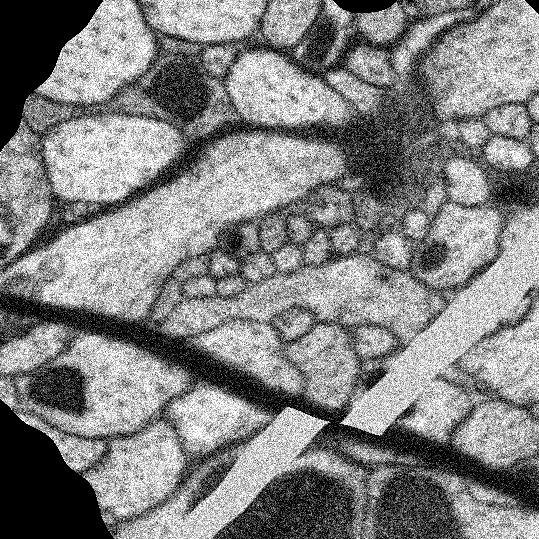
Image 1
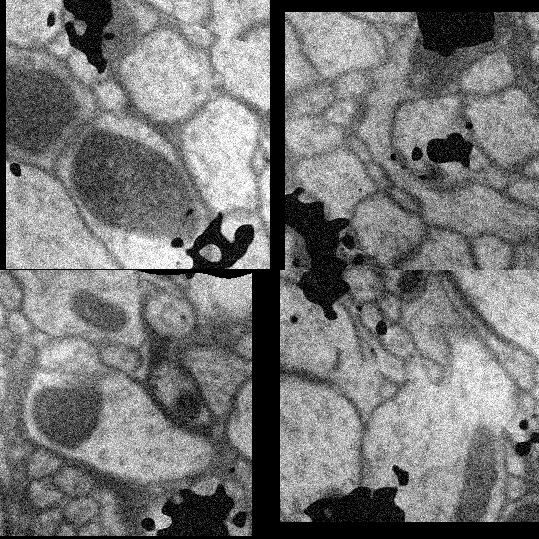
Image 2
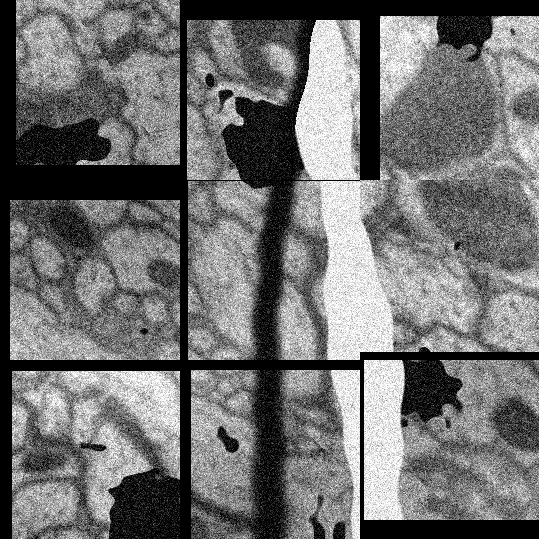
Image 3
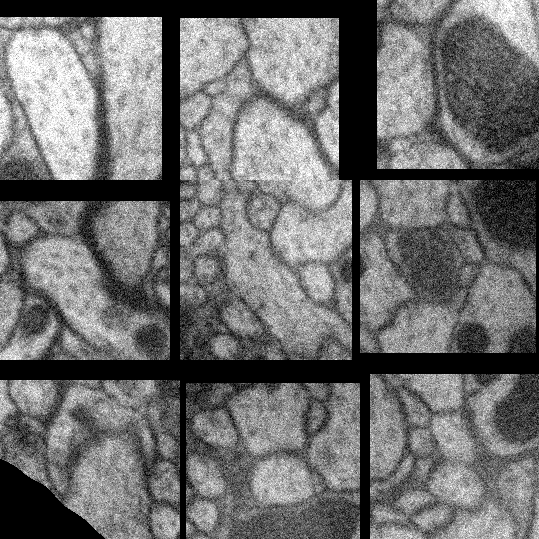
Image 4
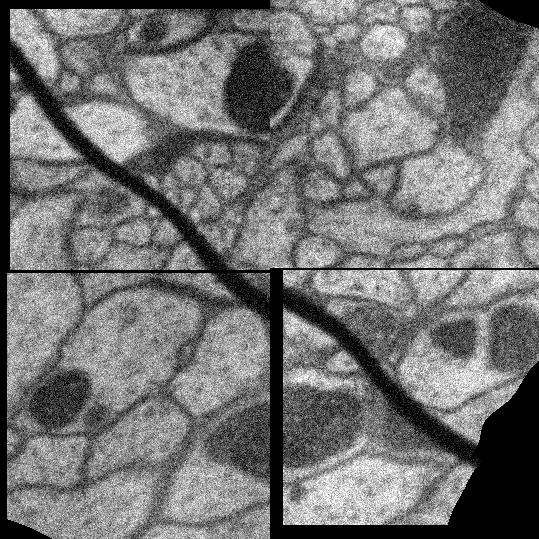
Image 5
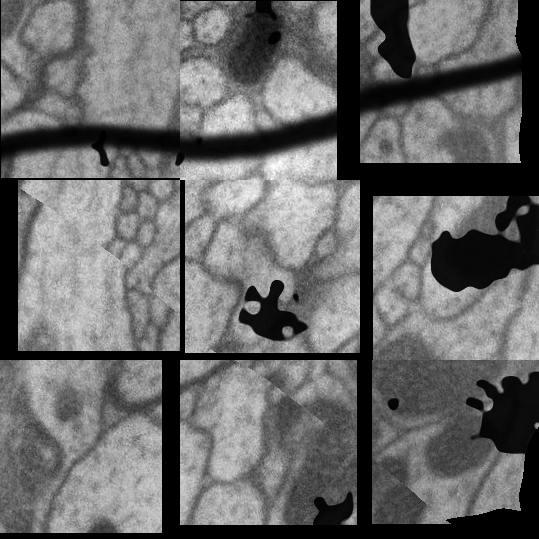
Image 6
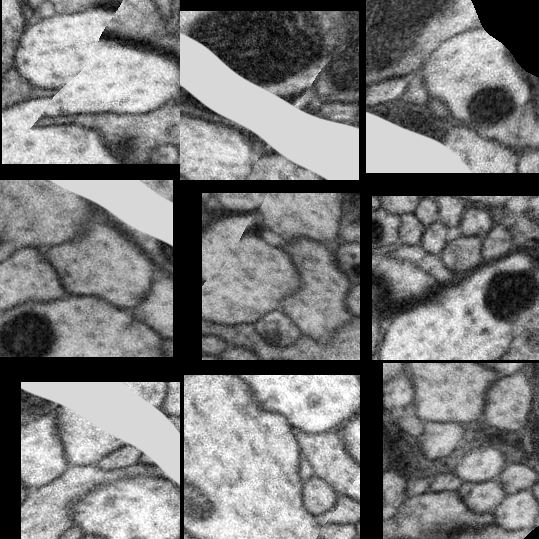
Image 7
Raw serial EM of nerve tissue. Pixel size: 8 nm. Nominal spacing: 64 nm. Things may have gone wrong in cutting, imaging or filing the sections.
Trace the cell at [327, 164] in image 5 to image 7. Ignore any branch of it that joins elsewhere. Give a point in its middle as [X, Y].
[400, 392]

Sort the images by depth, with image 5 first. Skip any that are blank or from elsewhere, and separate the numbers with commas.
5, 2, 7, 4, 1, 3, 6

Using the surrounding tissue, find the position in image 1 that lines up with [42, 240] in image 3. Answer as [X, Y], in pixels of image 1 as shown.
[523, 160]

